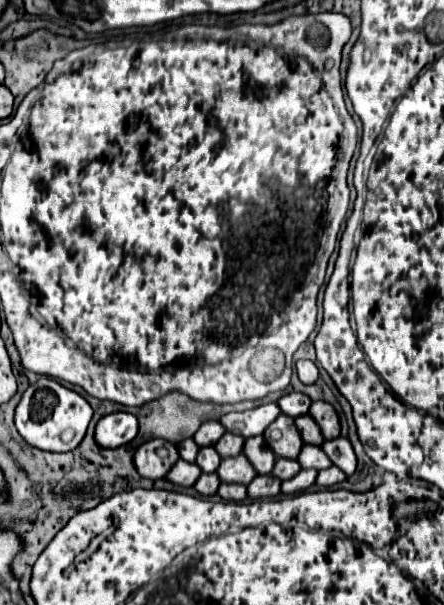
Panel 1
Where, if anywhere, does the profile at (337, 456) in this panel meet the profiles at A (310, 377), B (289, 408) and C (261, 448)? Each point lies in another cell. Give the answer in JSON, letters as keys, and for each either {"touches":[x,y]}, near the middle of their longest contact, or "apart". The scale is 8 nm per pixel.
{"A":"apart","B":"apart","C":"apart"}

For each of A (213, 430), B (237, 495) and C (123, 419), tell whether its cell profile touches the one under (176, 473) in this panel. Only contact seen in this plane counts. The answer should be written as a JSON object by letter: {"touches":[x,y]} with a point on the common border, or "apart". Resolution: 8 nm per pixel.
{"A":"apart","B":"apart","C":"apart"}

